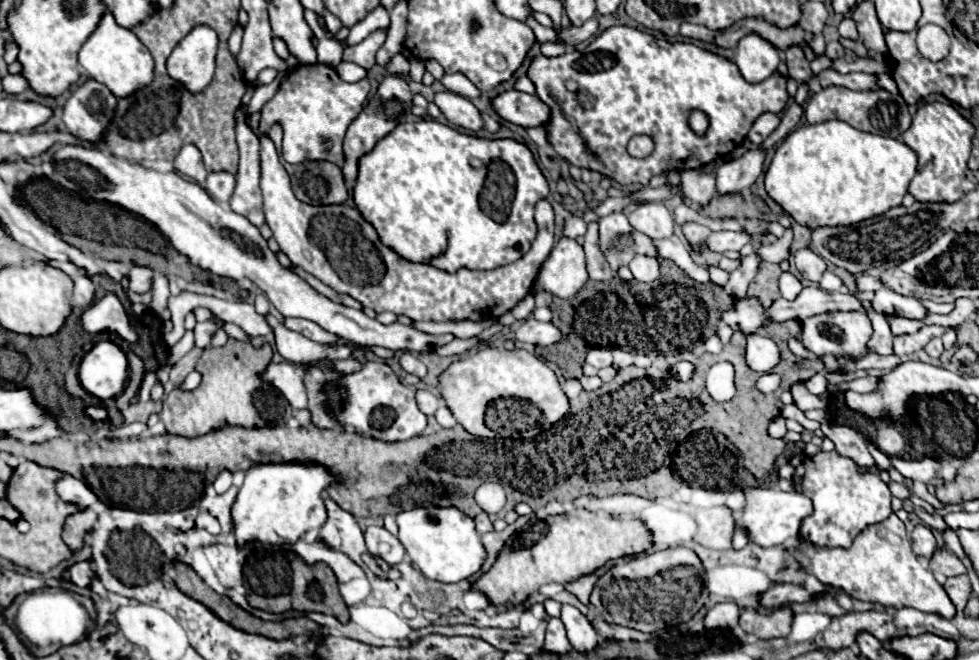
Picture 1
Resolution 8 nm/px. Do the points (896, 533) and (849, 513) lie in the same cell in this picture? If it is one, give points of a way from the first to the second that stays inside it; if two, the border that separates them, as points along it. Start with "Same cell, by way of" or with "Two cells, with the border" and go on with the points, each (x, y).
Two cells, with the border (855, 537), (870, 524), (877, 524), (882, 522), (882, 520), (887, 520), (888, 516), (893, 512)

